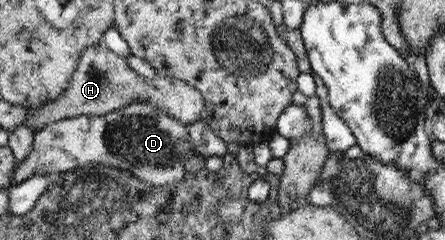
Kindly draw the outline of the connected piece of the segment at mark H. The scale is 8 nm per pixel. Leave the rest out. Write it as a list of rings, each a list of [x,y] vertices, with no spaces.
[[[98,44],[85,48],[82,52],[77,70],[72,75],[66,91],[58,99],[34,109],[32,114],[28,114],[28,118],[24,120],[22,126],[28,126],[37,132],[60,119],[80,115],[104,116],[108,112],[114,112],[130,102],[138,102],[138,100],[150,102],[152,106],[166,112],[168,116],[174,116],[184,125],[195,124],[205,107],[202,93],[187,82],[164,75],[157,75],[152,79],[140,76],[138,72],[128,66],[128,60],[118,56],[108,47]]]

